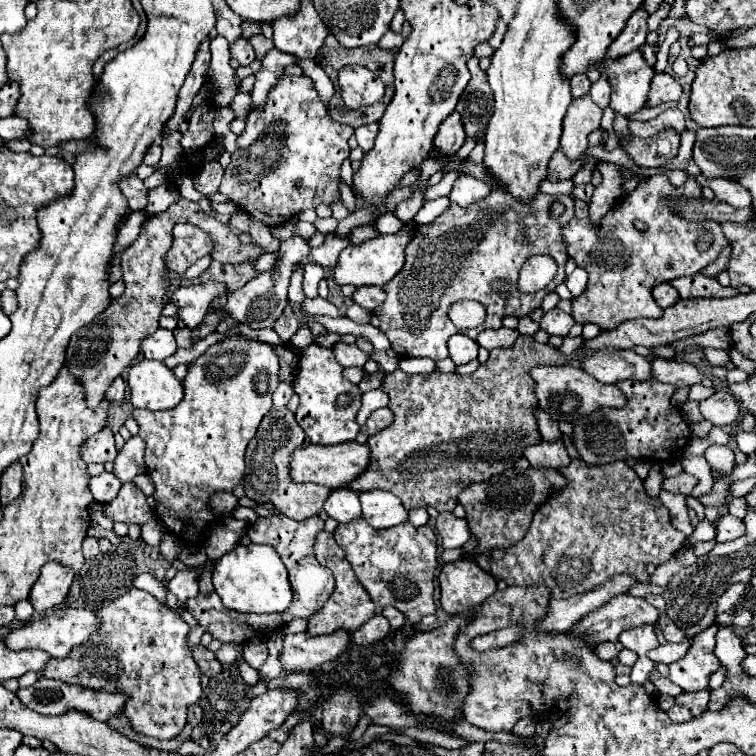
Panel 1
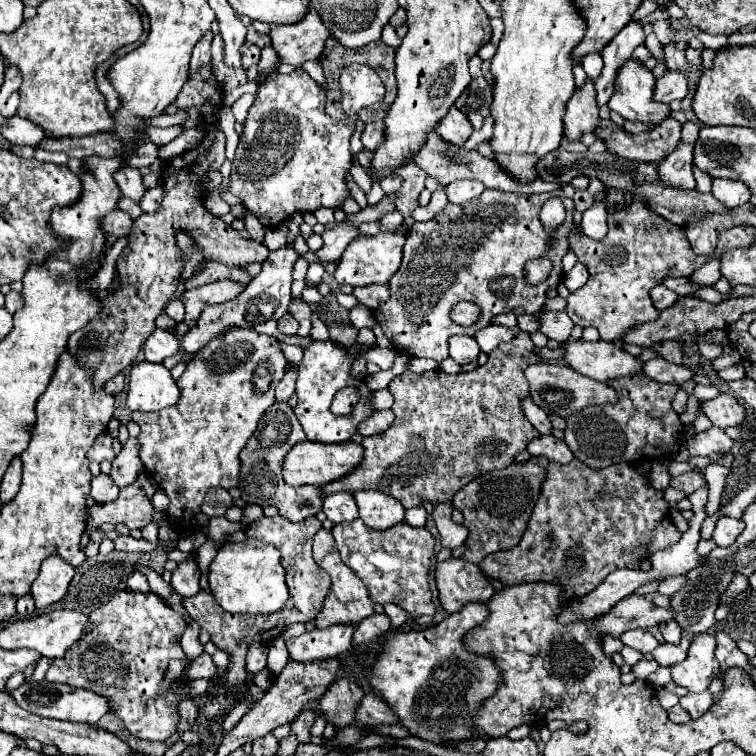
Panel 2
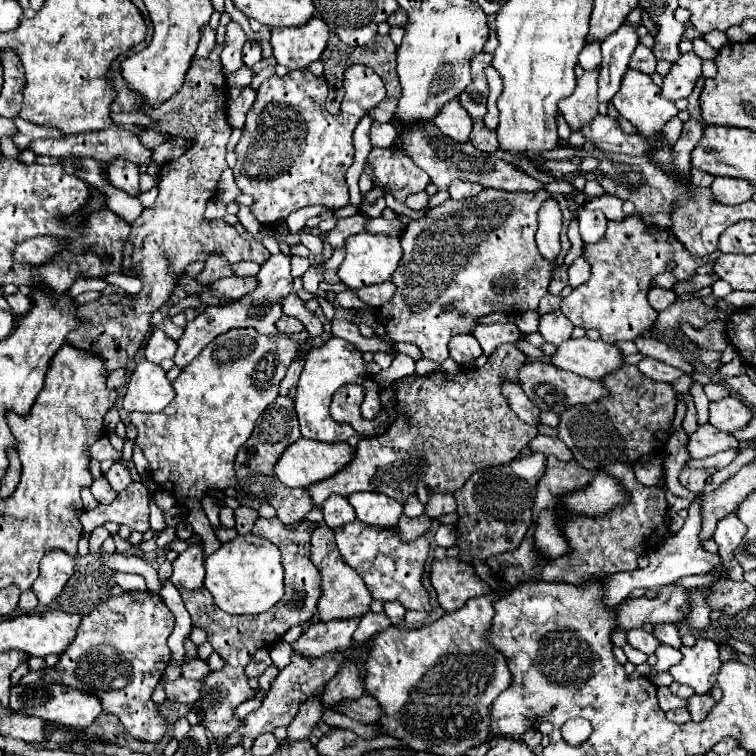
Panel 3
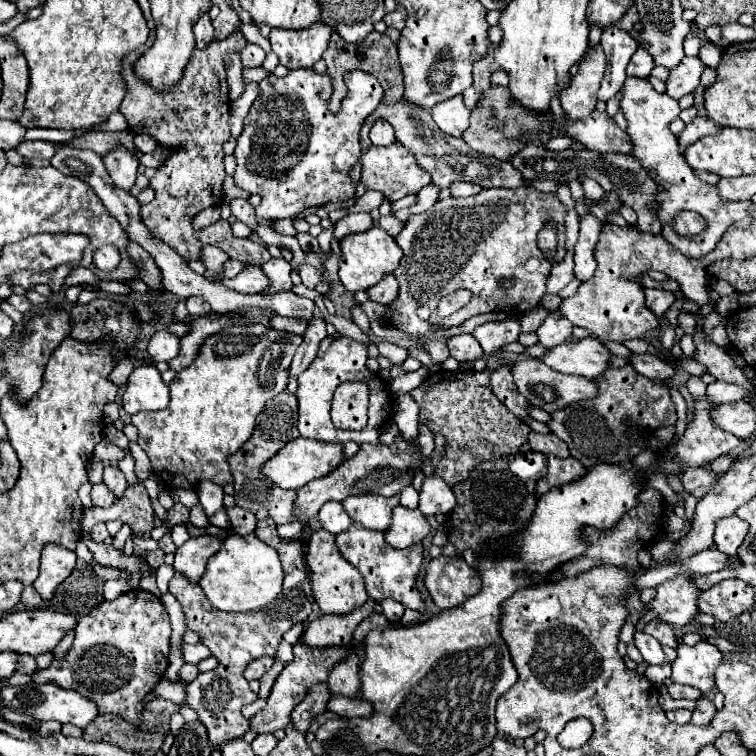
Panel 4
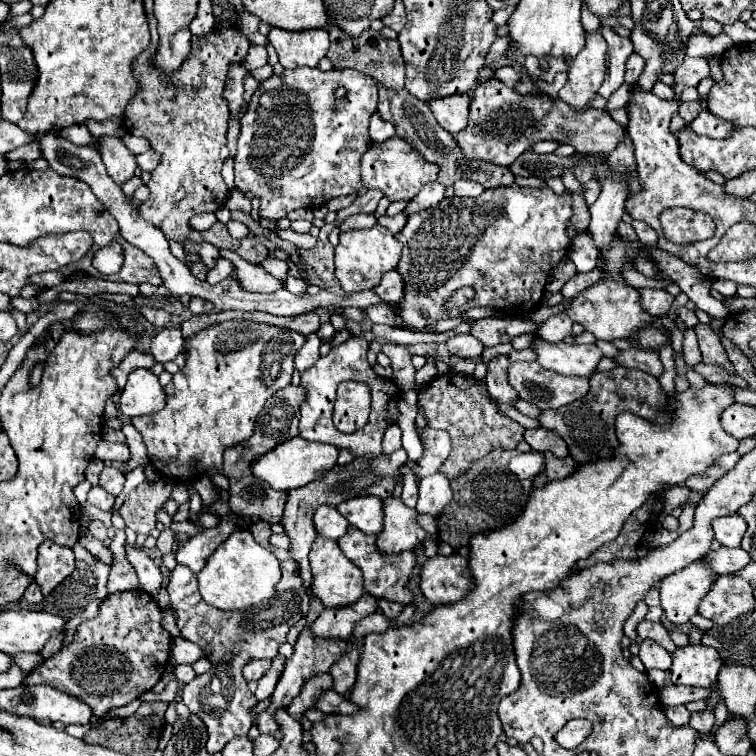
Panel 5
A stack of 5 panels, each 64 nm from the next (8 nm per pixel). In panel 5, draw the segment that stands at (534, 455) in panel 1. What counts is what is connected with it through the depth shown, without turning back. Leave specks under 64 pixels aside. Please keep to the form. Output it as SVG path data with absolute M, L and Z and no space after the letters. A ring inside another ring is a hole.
M538 428L538 430L526 430L524 440L532 446L532 450L536 452L552 452L556 458L566 458L568 456L568 448L564 444L564 440L560 436L556 436L554 432L548 432L546 428Z

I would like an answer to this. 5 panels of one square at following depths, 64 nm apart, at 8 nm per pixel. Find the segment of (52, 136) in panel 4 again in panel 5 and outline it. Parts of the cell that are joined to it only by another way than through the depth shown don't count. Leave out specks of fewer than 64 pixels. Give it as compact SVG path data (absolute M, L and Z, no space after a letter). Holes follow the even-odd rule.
M74 124L74 126L70 126L70 128L64 128L64 130L62 130L62 136L64 136L66 140L78 144L78 146L92 144L92 140L94 140L92 134L88 132L88 128L86 128L84 124Z

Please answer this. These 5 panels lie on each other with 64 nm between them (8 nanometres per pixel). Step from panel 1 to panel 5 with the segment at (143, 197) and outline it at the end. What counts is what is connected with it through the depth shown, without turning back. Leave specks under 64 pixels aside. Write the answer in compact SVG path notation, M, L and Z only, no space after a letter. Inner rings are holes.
M102 136L100 138L100 156L106 164L108 174L112 176L112 180L122 186L124 182L128 182L134 176L136 170L136 156L124 146L124 142L120 138L110 138L110 136Z

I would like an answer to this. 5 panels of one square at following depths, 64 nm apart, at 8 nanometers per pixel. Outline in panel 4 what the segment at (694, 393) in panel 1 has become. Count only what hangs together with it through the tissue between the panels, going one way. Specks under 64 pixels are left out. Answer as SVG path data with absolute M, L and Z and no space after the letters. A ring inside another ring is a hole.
M712 382L708 384L708 398L710 400L718 400L718 404L722 402L734 402L734 400L744 400L748 394L734 384L726 384L726 382Z

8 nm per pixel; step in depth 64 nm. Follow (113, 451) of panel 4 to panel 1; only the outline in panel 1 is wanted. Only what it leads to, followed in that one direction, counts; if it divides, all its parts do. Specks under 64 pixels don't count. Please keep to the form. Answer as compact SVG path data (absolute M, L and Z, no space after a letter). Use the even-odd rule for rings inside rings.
M106 426L104 430L100 430L96 436L90 436L84 444L84 450L82 450L82 460L86 464L90 462L108 462L108 460L114 460L116 458L116 448L114 448L114 436L112 436L112 430Z

